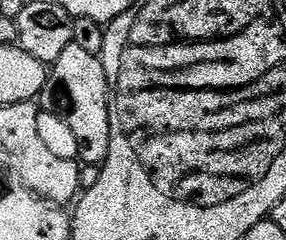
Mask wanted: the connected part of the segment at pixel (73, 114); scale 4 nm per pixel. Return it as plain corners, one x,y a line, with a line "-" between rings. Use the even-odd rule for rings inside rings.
72,45
61,52
61,56
50,67
47,75
47,87
42,97
47,98
51,106
59,109
65,125
71,129
73,137
79,141
80,163
98,167
107,161
111,143
111,125
109,124
109,79
105,76
102,57
85,52
85,48

